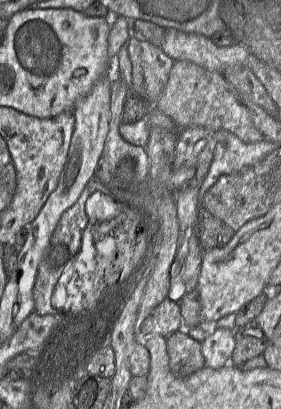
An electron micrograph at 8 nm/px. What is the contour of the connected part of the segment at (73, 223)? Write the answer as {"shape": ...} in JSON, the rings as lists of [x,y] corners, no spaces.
{"shape":[[[93,176],[86,184],[77,201],[67,209],[60,217],[60,220],[50,238],[49,244],[43,252],[38,265],[38,271],[33,288],[33,298],[35,303],[34,312],[38,315],[54,315],[55,309],[51,305],[51,296],[57,287],[61,274],[70,268],[79,253],[81,245],[81,236],[88,219],[85,214],[85,202],[89,196],[94,193],[102,193],[111,196],[111,192],[102,185],[102,183]]]}

